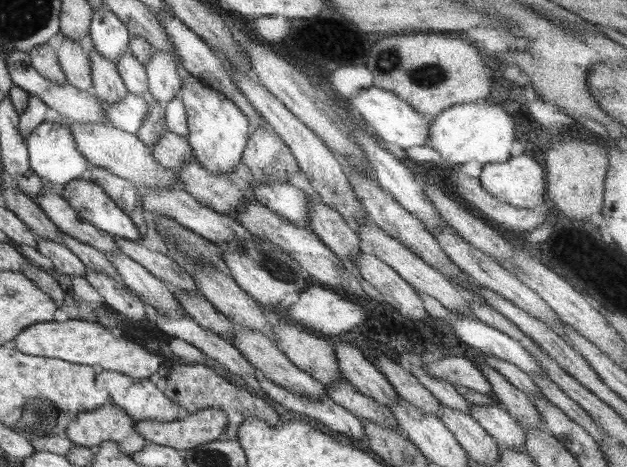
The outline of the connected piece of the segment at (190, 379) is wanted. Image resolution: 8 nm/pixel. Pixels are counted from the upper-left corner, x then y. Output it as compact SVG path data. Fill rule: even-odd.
M181 363L176 368L171 367L169 370L170 373L166 377L169 384L164 392L183 409L183 414L204 411L206 408L216 408L226 412L228 424L226 424L225 434L219 440L237 441L238 428L240 428L242 421L250 416L258 417L271 425L281 423L278 412L268 404L267 400L258 398L257 395L250 394L250 392L231 384L227 375L217 367Z

